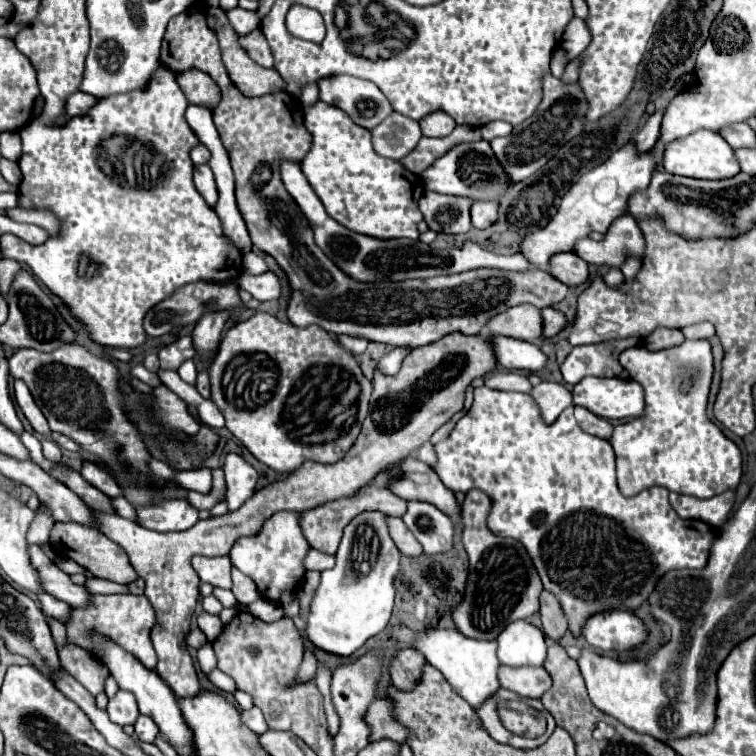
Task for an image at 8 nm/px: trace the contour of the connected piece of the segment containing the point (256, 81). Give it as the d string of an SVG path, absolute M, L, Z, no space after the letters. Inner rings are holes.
M210 8L210 26L214 26L214 30L218 32L224 64L232 82L246 96L262 96L266 92L286 90L286 82L282 82L282 76L276 68L262 68L254 60L250 60L244 50L240 50L238 34L230 28L222 8Z

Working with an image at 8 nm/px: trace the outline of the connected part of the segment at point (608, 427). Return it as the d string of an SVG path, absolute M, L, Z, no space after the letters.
M576 408L576 420L580 424L580 428L584 428L586 432L598 436L598 438L610 438L612 436L612 424L596 414L592 414L590 410L584 408Z

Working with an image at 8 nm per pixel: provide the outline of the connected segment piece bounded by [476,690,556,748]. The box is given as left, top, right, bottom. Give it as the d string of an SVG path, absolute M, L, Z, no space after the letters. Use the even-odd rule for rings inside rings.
M500 690L498 696L494 696L490 702L486 702L486 706L482 706L482 710L476 710L478 716L482 718L482 726L486 726L488 734L494 736L496 742L502 742L502 744L508 744L508 746L514 746L514 748L536 748L536 746L542 746L550 738L556 724L554 724L554 718L548 712L546 712L548 730L540 738L522 738L522 736L516 736L510 730L506 730L500 722L500 716L498 716L500 700L516 700L516 694L508 692L508 690Z

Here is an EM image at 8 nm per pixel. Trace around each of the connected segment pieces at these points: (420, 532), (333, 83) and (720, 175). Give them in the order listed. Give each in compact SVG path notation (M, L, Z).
M410 502L402 520L422 544L424 554L442 554L452 548L454 524L436 506L428 502Z
M348 74L338 78L324 78L318 82L320 100L344 110L358 126L372 130L384 118L388 118L394 108L388 98L368 80L360 80Z
M698 130L690 134L690 138L680 138L678 142L672 142L670 146L666 146L662 166L670 174L702 178L702 180L724 180L724 178L732 178L740 174L740 166L738 166L734 150L728 146L728 142L720 134L714 134L712 130Z

